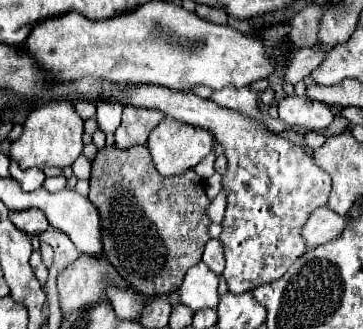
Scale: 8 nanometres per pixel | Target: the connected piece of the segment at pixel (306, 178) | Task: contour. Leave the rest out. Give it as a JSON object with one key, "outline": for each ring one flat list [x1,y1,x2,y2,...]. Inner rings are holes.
{"outline":[[159,85,127,87,123,91,115,91,111,97,95,99,95,103,97,101,161,111,171,119,211,131,215,141,225,149,229,169,223,175,223,185,229,189,229,203,223,219,221,241,227,261,223,277,229,283,229,291,245,293,271,283,305,253,305,243,301,239,303,223,311,211,327,203,331,179,299,145,269,133,265,127,255,127,255,123,251,123,251,119,243,119,243,115,231,115,231,111,215,107,209,99,201,99,185,91,171,91]]}

